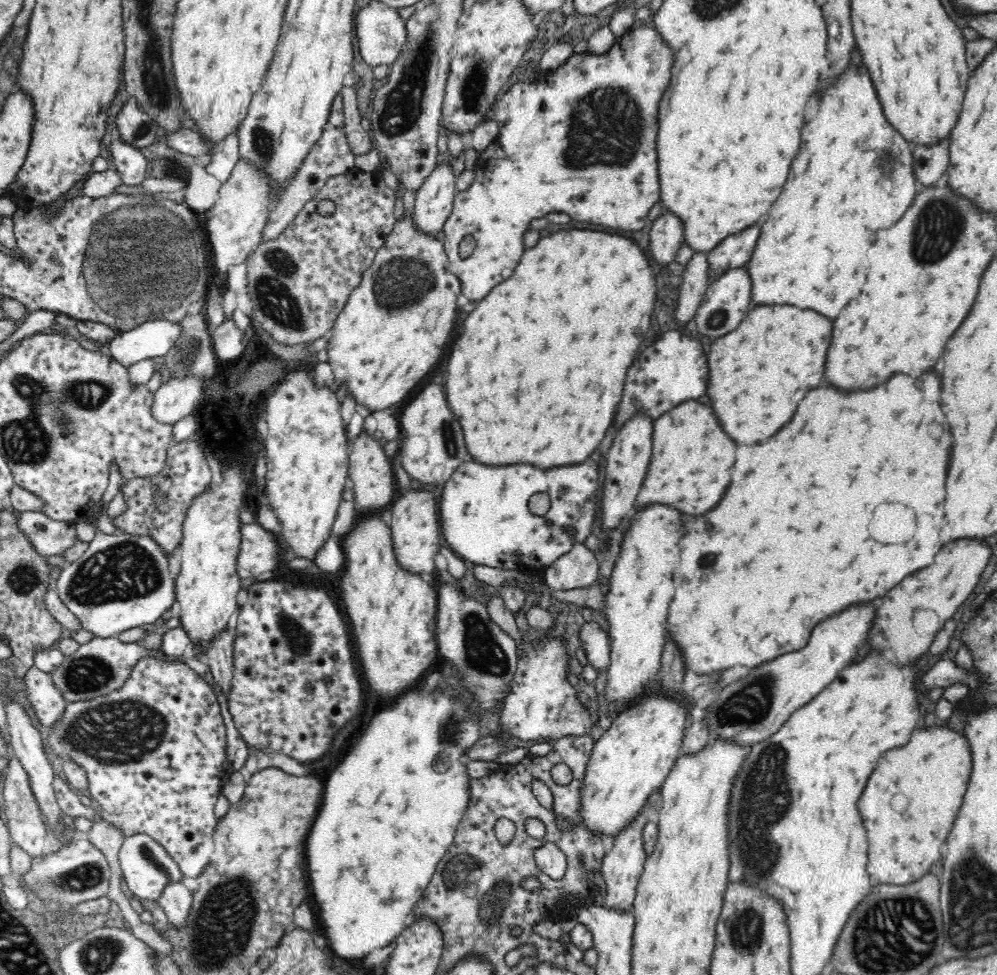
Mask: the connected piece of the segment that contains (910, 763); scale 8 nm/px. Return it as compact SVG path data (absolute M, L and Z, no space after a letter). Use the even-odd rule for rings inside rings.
M948 728L916 730L904 748L880 758L858 810L867 832L869 878L874 885L907 885L930 872L964 798L972 770L967 738Z

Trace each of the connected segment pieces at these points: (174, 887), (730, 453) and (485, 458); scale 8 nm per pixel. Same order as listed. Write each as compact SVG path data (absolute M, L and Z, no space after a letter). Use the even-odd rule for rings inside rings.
M183 881L169 882L163 889L158 905L162 907L169 924L176 929L183 927L187 921L193 896L191 889Z
M694 400L676 406L674 410L662 414L654 424L652 460L650 460L650 468L648 468L644 486L636 498L636 510L644 508L652 502L662 502L672 508L678 508L682 514L694 514L694 516L712 510L720 502L720 498L724 496L724 492L730 484L728 468L734 464L734 460L736 460L736 444L718 426L718 420L710 406L694 402Z
M562 230L541 238L538 246L526 250L512 278L498 284L478 306L472 310L466 320L462 334L452 344L448 364L446 364L446 380L444 392L453 415L462 424L466 448L476 462L484 462L486 466L510 466L528 462L532 466L540 466L540 470L548 470L548 466L570 466L572 462L584 462L600 444L606 430L610 428L614 410L622 398L626 370L638 356L640 344L650 330L650 316L656 302L656 282L650 260L639 246L632 240L622 236L612 236L606 232L592 230Z

